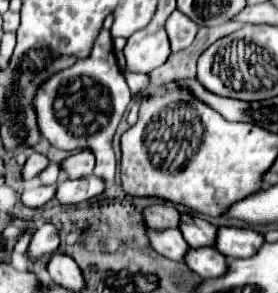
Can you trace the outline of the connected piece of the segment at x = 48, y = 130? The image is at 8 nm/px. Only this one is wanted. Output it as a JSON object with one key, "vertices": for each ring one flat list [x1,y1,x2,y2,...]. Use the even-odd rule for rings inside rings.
{"vertices":[[102,29,86,61,76,61,70,69,56,73,38,91,38,127,42,129,42,137,46,137,58,149,90,147,96,155,94,175,110,185,116,171,116,159,110,143,128,103,130,87,116,65,112,35,108,29]]}

